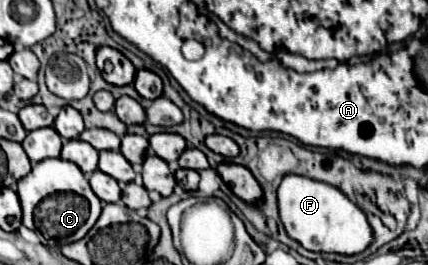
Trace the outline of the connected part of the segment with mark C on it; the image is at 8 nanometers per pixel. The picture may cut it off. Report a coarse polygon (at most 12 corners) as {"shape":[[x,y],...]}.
{"shape":[[45,158],[17,182],[23,224],[81,240],[101,214],[79,166]]}

